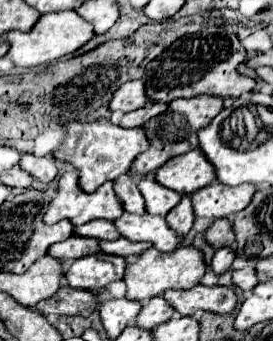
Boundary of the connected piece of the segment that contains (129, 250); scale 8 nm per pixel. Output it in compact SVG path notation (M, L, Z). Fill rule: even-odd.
M124 237L116 239L116 241L100 241L100 251L106 253L106 255L118 255L118 257L134 257L134 255L140 255L144 253L146 249L150 249L152 245L148 243L136 243L136 241L128 241Z

